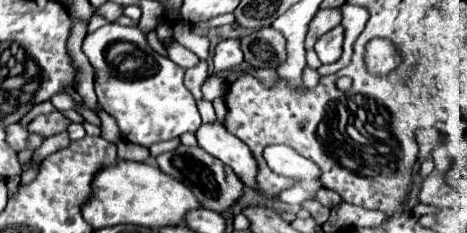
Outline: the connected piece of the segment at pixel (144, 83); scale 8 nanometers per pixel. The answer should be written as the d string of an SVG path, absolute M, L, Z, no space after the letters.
M110 22L88 34L82 50L96 70L98 104L116 120L126 142L148 148L156 142L178 138L184 132L196 132L202 124L196 100L182 82L184 68L152 50L138 26Z

